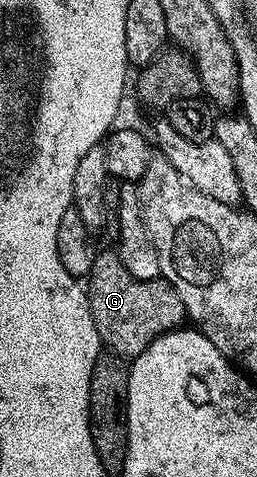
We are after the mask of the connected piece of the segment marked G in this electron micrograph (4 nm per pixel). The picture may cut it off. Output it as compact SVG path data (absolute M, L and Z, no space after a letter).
M112 249L98 251L94 255L91 272L85 278L85 287L88 303L91 306L92 320L95 321L95 328L100 334L102 345L117 354L118 357L127 360L132 360L140 355L143 348L147 348L147 344L151 344L151 340L155 340L159 335L178 329L187 318L183 300L179 300L171 283L162 277L155 280L135 280L123 268L121 258Z

